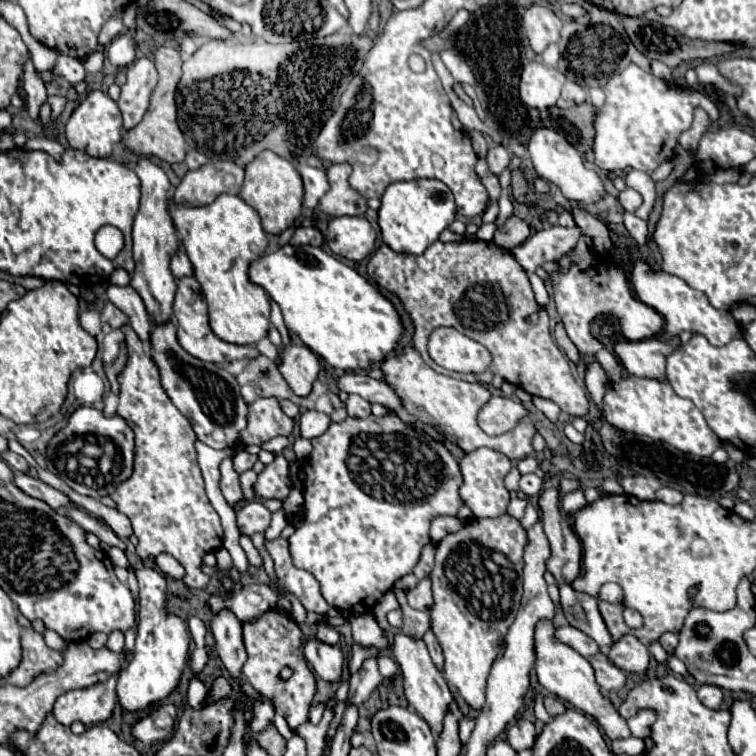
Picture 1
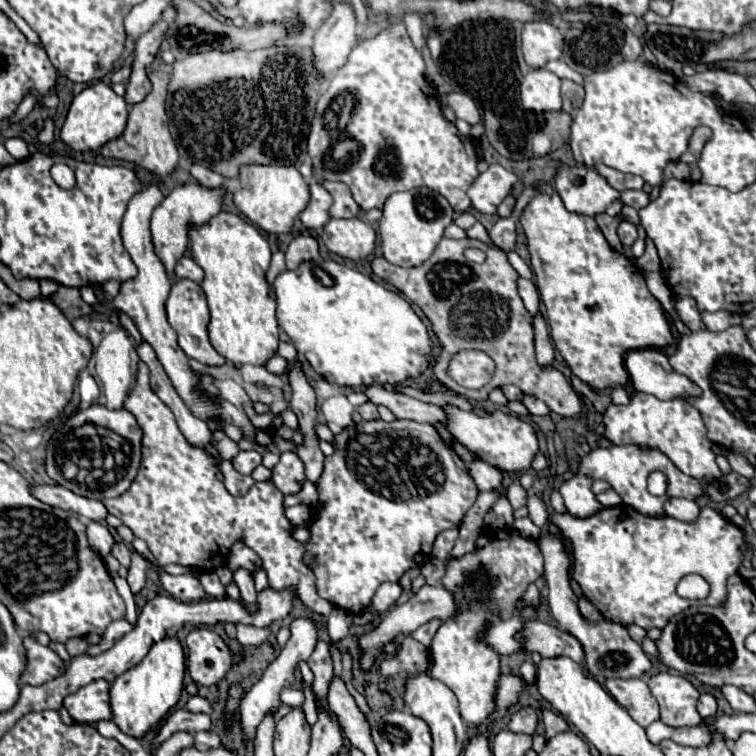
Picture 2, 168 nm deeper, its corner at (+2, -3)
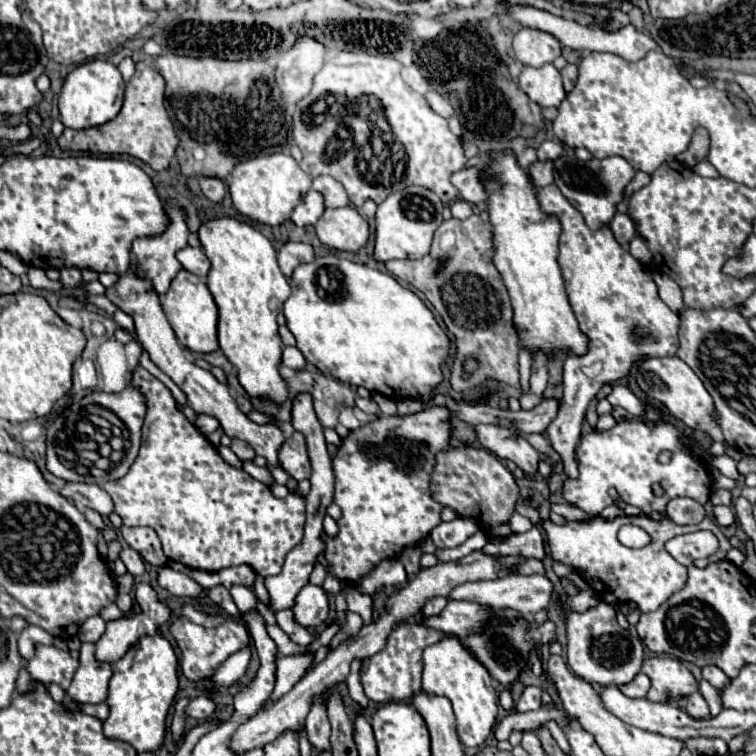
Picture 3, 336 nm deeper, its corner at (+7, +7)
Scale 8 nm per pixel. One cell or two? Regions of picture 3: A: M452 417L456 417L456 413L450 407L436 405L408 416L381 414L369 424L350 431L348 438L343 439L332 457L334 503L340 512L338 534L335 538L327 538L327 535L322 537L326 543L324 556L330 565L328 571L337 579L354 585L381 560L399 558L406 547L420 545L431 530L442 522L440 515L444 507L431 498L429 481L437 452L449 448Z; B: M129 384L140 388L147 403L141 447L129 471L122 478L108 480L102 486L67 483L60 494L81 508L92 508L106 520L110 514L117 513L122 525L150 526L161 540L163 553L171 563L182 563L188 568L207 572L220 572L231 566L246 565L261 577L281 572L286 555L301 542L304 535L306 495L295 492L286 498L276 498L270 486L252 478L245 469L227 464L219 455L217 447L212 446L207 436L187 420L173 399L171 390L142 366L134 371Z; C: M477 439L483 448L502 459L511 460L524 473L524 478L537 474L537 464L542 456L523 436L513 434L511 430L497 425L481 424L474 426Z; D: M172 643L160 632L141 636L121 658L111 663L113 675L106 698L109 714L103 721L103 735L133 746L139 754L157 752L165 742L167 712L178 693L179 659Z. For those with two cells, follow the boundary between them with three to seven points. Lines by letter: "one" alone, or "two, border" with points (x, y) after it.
A: one
B: two, border (102, 486), (112, 500), (114, 512)
C: one
D: one

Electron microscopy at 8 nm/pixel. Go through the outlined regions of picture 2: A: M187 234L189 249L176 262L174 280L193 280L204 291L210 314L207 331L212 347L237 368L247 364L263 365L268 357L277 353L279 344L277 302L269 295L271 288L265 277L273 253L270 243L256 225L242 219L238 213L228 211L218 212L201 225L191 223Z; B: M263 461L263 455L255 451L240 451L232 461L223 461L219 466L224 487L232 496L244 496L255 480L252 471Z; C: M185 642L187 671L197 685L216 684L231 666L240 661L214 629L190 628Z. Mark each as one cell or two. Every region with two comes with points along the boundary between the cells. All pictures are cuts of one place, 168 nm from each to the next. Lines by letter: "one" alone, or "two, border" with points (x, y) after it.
A: two, border (188, 252), (191, 259), (203, 272), (200, 283)
B: two, border (231, 461), (231, 465), (240, 473), (250, 475)
C: one

